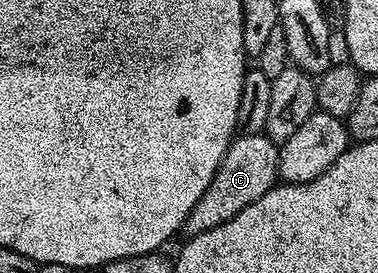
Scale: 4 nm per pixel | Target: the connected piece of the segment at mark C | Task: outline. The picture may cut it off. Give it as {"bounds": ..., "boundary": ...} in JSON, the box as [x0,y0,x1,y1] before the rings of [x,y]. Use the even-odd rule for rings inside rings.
{"bounds":[182,133,280,237],"boundary":[[[263,133],[259,135],[237,134],[232,144],[226,149],[222,157],[222,165],[218,173],[214,173],[214,181],[202,193],[202,201],[190,209],[190,217],[186,217],[182,231],[185,236],[191,237],[198,233],[206,233],[206,229],[214,229],[214,225],[222,225],[222,221],[230,221],[246,205],[254,205],[262,193],[277,186],[280,179],[280,147],[270,137]]]}

